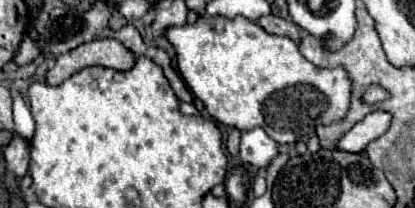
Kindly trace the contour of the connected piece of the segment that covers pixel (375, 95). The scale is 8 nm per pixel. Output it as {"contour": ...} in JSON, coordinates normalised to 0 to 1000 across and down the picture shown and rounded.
{"contour":[[[887,418],[887,438],[877,447],[882,495],[911,495],[911,486],[925,486],[930,466],[935,466],[935,438],[920,418]]]}

